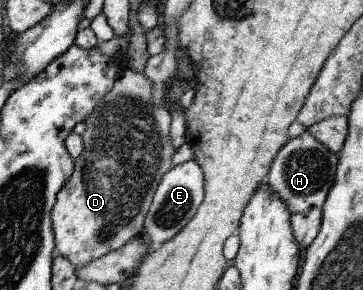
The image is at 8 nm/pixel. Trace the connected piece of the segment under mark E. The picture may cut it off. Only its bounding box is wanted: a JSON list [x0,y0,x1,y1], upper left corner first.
[143,158,204,244]

